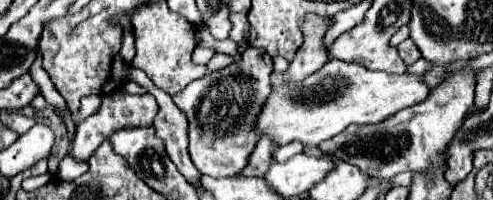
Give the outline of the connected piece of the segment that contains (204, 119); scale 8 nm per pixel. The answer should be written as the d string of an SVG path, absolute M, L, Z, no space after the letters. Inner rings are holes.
M246 47L240 63L192 81L172 97L176 107L188 115L190 159L200 173L210 177L234 177L248 165L248 157L258 143L258 137L250 133L250 121L254 113L262 109L266 93L270 93L270 73L272 57L264 49Z

